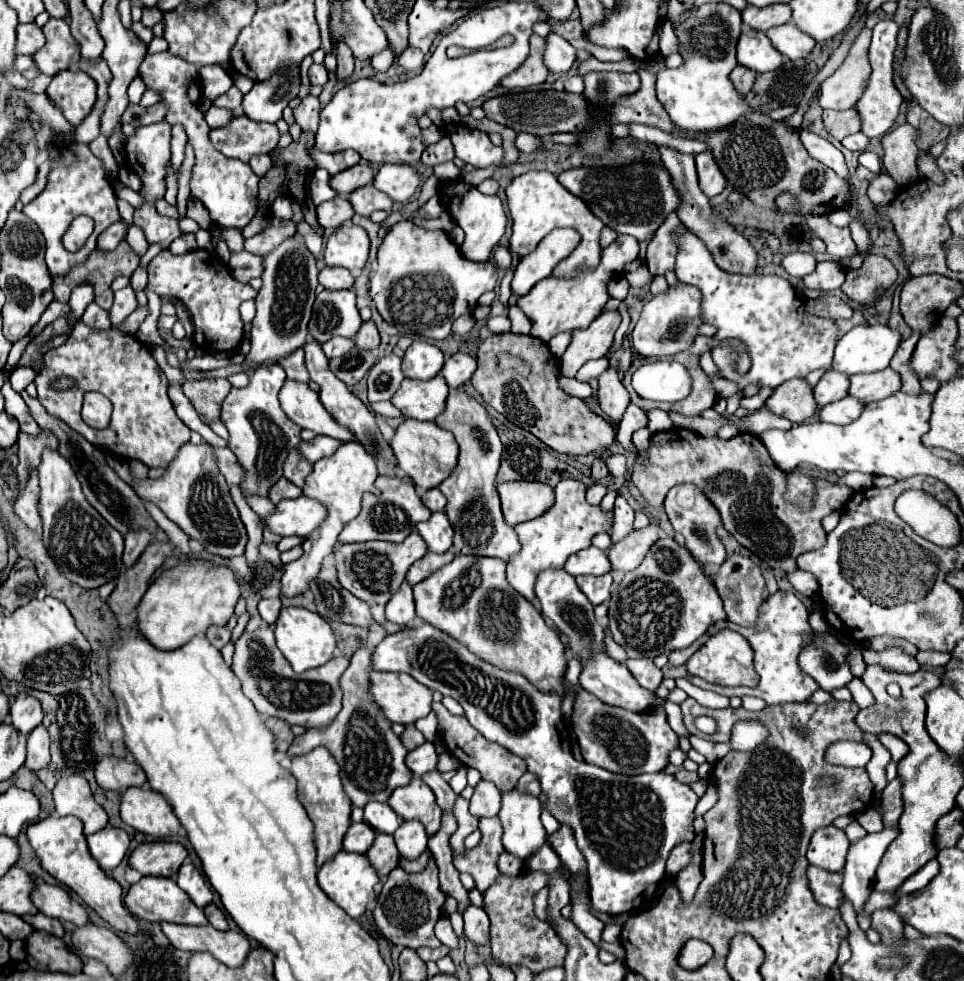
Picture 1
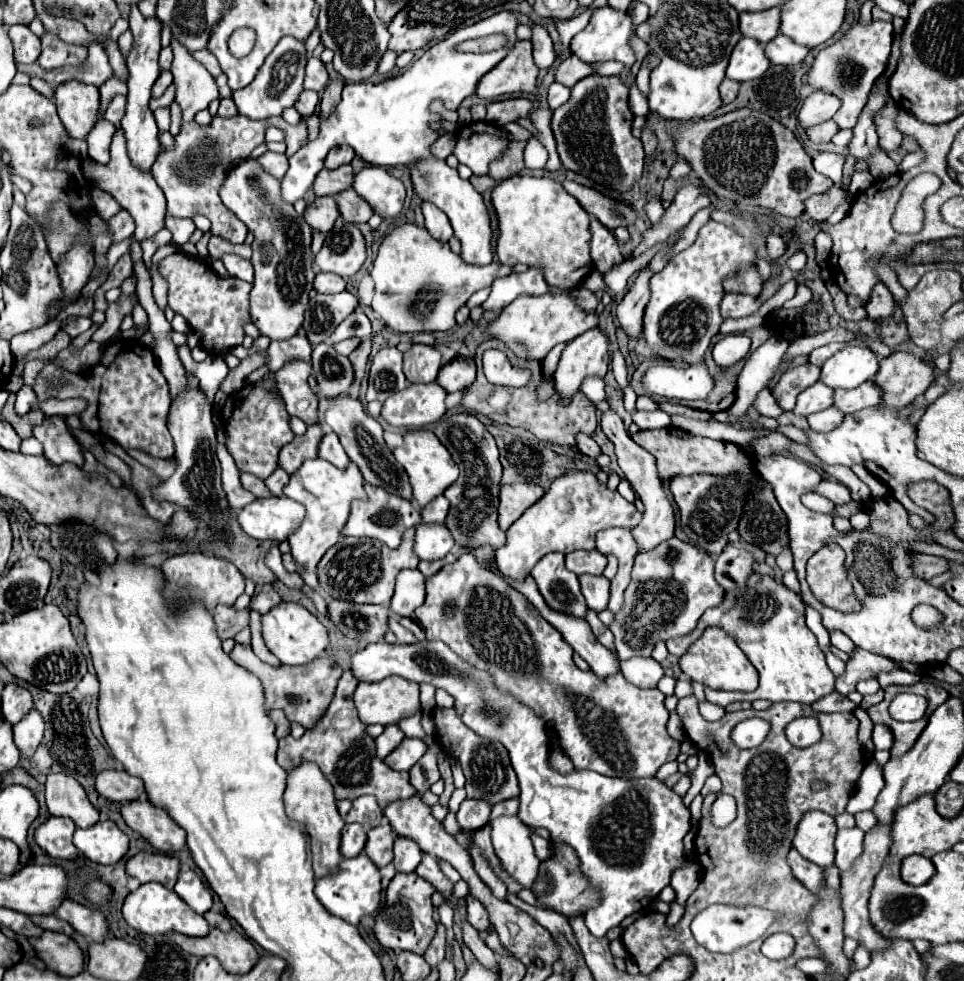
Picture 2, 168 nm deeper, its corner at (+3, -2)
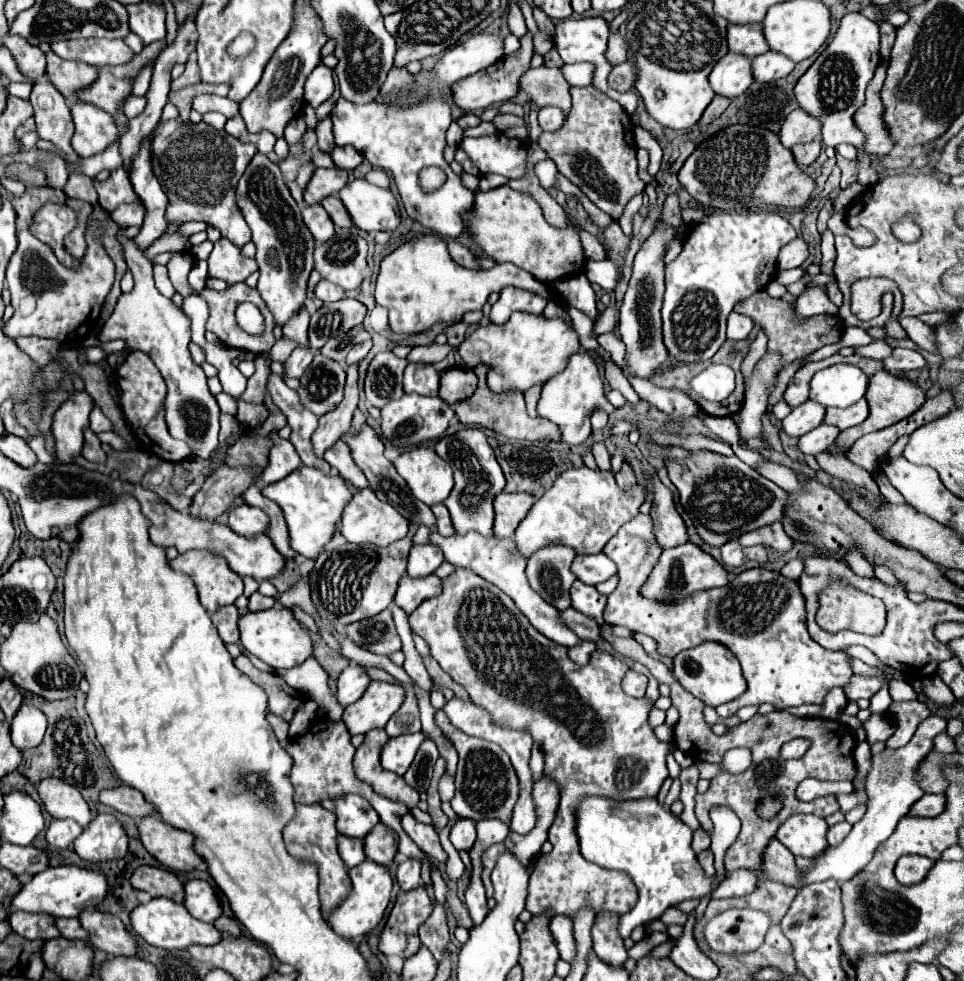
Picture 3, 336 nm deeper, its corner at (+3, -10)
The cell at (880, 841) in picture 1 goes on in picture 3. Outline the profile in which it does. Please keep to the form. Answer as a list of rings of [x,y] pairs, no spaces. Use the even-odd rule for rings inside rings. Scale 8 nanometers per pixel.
[[[840,822],[840,824],[834,824],[834,826],[830,826],[828,828],[828,834],[826,834],[826,840],[828,840],[828,844],[830,846],[836,846],[836,844],[840,844],[842,840],[844,840],[844,836],[850,832],[850,824],[848,822]]]

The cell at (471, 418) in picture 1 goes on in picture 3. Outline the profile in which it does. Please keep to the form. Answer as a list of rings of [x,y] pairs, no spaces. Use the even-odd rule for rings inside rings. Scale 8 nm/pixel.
[[[478,428],[460,430],[452,436],[444,436],[436,442],[436,454],[450,464],[454,470],[454,488],[446,498],[446,508],[450,510],[454,530],[458,534],[466,534],[468,530],[476,530],[482,536],[492,536],[492,522],[494,522],[494,508],[492,500],[498,492],[504,490],[506,480],[502,474],[500,464],[488,444],[488,438]]]

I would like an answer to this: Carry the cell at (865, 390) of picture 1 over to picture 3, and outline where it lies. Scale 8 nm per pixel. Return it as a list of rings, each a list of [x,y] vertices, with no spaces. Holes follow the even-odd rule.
[[[862,398],[856,404],[852,404],[850,408],[826,408],[826,416],[824,416],[824,424],[832,424],[840,430],[846,430],[850,426],[862,424],[868,418],[868,402]]]

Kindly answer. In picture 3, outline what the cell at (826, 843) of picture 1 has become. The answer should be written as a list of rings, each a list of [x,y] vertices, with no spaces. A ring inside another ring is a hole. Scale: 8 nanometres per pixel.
[[[794,814],[776,832],[776,838],[794,854],[814,858],[828,846],[826,842],[828,824],[824,818],[814,814]]]

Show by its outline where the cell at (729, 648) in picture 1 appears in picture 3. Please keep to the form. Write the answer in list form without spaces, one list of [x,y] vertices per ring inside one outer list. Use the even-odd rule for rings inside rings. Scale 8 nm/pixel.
[[[704,642],[700,646],[676,654],[672,672],[684,690],[688,690],[694,698],[702,700],[706,706],[714,706],[714,708],[742,696],[748,688],[738,658],[724,644],[718,642]]]

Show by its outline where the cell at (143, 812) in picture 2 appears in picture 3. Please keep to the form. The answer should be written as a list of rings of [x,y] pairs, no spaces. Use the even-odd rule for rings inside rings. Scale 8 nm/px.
[[[156,814],[142,818],[138,830],[144,848],[172,872],[192,872],[204,862],[194,850],[194,834],[166,824]]]

